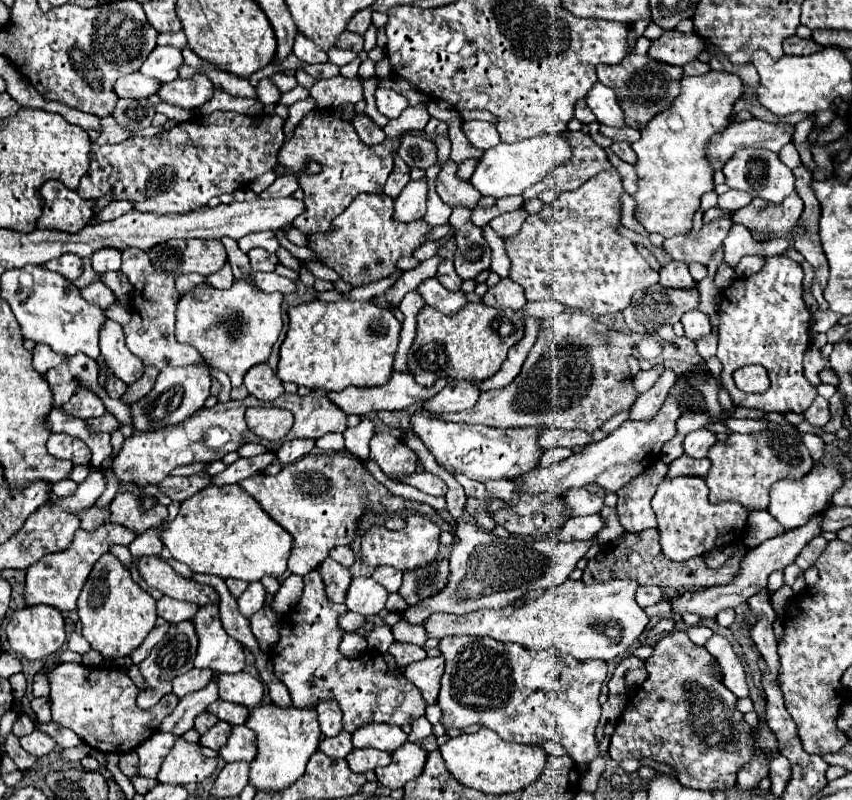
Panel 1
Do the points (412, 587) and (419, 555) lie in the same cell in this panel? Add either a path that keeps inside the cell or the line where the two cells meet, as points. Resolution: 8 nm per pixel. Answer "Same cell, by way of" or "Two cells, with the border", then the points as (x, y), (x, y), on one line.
Two cells, with the border (403, 574), (406, 574), (407, 572), (417, 571), (418, 569), (423, 569), (424, 567), (430, 566), (431, 564), (436, 564), (439, 560)

